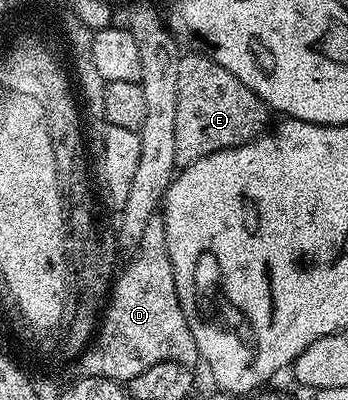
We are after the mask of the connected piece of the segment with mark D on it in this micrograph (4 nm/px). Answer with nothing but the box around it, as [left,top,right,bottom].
[97,216,201,383]

